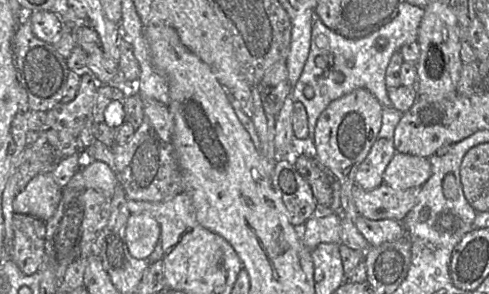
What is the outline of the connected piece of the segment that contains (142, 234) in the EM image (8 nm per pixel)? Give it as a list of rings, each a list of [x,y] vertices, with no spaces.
[[[131,214],[125,230],[129,253],[136,259],[148,260],[160,241],[159,223],[150,214]]]

